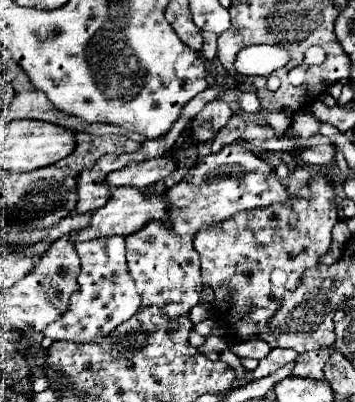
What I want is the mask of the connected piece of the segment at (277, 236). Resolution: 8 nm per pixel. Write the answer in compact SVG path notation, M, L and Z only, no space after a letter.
M313 177L311 183L311 199L287 199L283 203L273 203L265 209L241 211L235 217L223 221L221 225L207 227L197 233L195 249L201 255L201 277L203 285L213 291L211 311L217 327L225 329L223 337L231 341L251 341L259 339L269 327L269 319L275 317L281 307L283 293L295 289L301 283L305 271L315 269L319 259L329 251L333 225L339 221L335 193L331 189L329 179Z

